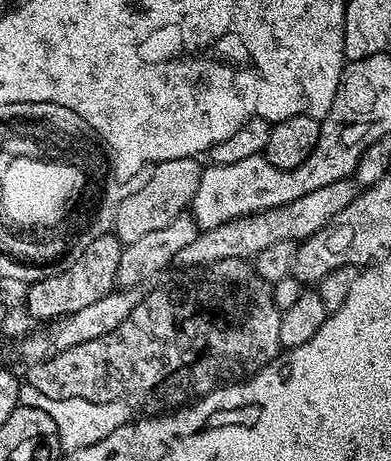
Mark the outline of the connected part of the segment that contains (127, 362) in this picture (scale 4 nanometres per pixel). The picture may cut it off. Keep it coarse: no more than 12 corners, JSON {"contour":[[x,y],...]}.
{"contour":[[249,259],[147,291],[27,367],[48,398],[165,414],[283,351]]}

